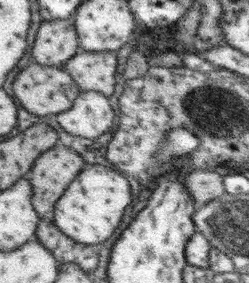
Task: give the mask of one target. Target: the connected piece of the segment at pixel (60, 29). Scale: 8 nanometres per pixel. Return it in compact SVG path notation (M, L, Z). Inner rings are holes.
M75 17L42 21L30 50L33 62L41 66L59 66L81 51L75 30Z

